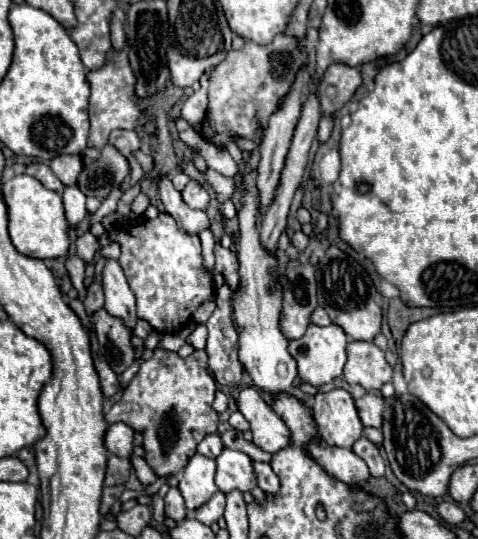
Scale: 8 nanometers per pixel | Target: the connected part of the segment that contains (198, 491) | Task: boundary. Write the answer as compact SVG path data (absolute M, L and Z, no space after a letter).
M195 454L179 476L179 490L185 498L187 510L201 508L219 488L215 484L215 460Z

